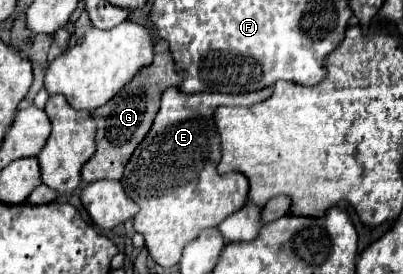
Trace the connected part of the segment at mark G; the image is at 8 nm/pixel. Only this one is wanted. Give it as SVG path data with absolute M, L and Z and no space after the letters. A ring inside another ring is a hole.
M163 43L155 45L153 63L143 67L113 99L109 99L103 107L99 107L97 111L91 113L97 123L97 135L95 135L97 151L81 169L81 177L85 183L93 183L99 179L121 179L123 167L127 165L131 153L143 141L143 137L149 133L149 129L153 125L153 119L159 111L163 91L177 85L179 81L181 81L181 77L175 73L173 57L171 57L167 45L163 45Z

